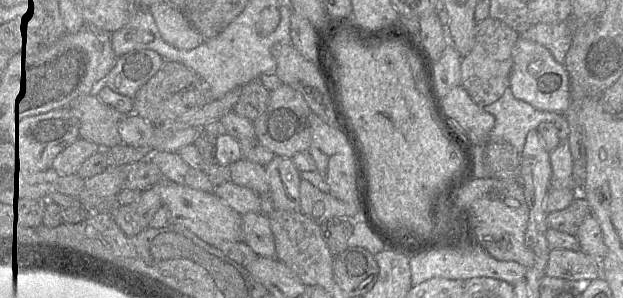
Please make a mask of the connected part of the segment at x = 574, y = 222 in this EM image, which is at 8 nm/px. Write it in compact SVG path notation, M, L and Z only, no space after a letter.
M574 188L574 192L575 199L569 206L547 214L546 222L549 228L576 235L583 220L592 214L589 202L582 195L582 188Z

